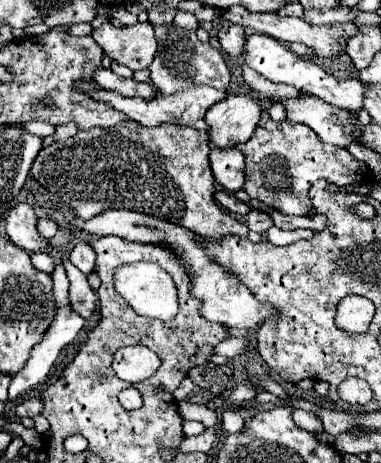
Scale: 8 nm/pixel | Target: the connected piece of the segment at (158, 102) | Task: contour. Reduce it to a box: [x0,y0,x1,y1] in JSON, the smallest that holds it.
[74,81,228,131]

